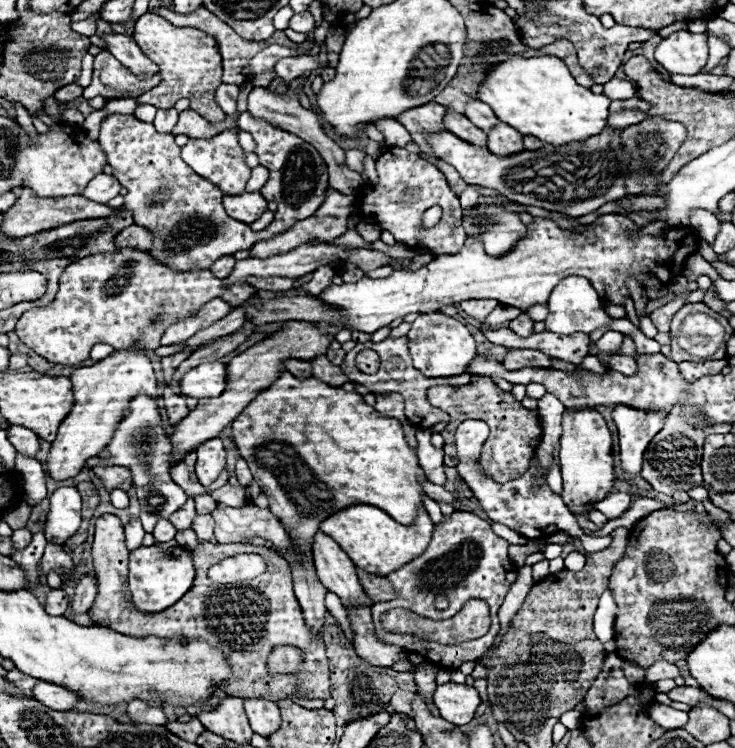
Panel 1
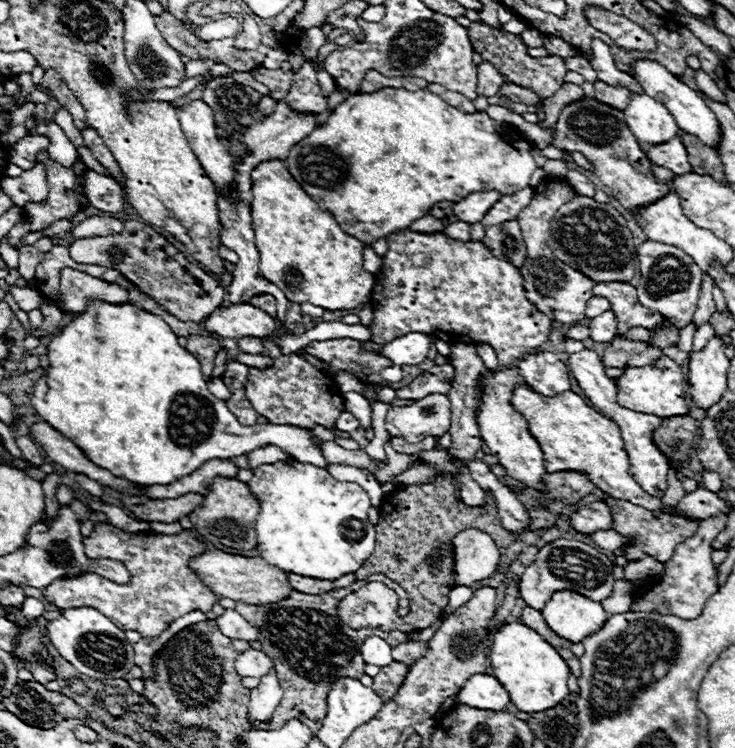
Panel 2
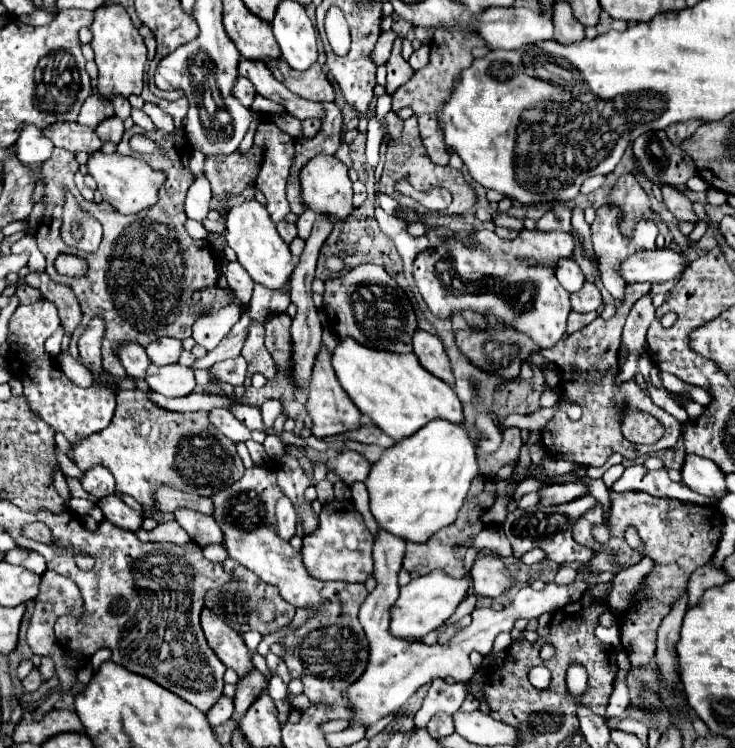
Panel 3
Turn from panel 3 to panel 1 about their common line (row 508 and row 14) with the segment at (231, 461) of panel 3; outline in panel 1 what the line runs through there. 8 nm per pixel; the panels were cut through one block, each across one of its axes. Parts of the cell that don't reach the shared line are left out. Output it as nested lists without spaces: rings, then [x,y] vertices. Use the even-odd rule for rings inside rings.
[[[142,14],[134,28],[134,40],[140,46],[140,50],[160,66],[160,76],[162,76],[158,86],[154,86],[152,90],[148,90],[146,94],[142,94],[138,98],[138,104],[152,104],[152,106],[160,108],[160,106],[174,106],[178,100],[188,98],[190,110],[196,110],[208,122],[222,122],[226,118],[226,114],[214,102],[214,90],[222,84],[222,80],[220,80],[222,78],[222,58],[220,58],[220,50],[218,50],[218,44],[214,42],[214,38],[210,38],[208,34],[204,34],[202,30],[196,30],[196,28],[178,28],[156,14]]]

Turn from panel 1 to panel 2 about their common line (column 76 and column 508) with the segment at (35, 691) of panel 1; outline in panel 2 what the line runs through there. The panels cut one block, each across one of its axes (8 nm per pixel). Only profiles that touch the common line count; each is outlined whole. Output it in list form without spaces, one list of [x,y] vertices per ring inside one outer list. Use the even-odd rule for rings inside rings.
[[[474,674],[466,680],[466,684],[460,688],[452,708],[444,710],[442,714],[436,714],[436,720],[442,718],[444,714],[448,714],[450,710],[454,710],[460,704],[472,706],[472,708],[480,708],[480,710],[504,710],[506,704],[510,702],[510,696],[506,694],[506,690],[502,688],[502,684],[488,674]]]

